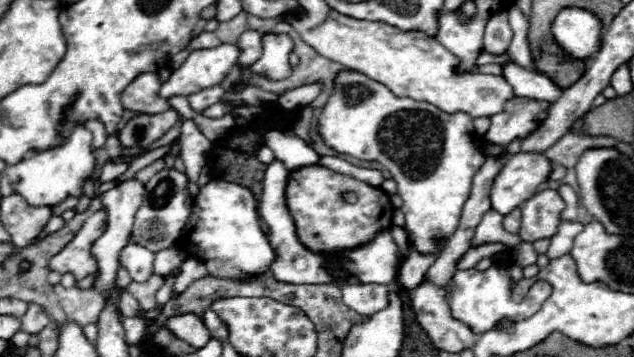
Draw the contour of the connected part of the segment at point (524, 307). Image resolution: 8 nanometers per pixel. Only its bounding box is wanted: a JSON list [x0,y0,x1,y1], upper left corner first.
[451,264,551,334]

